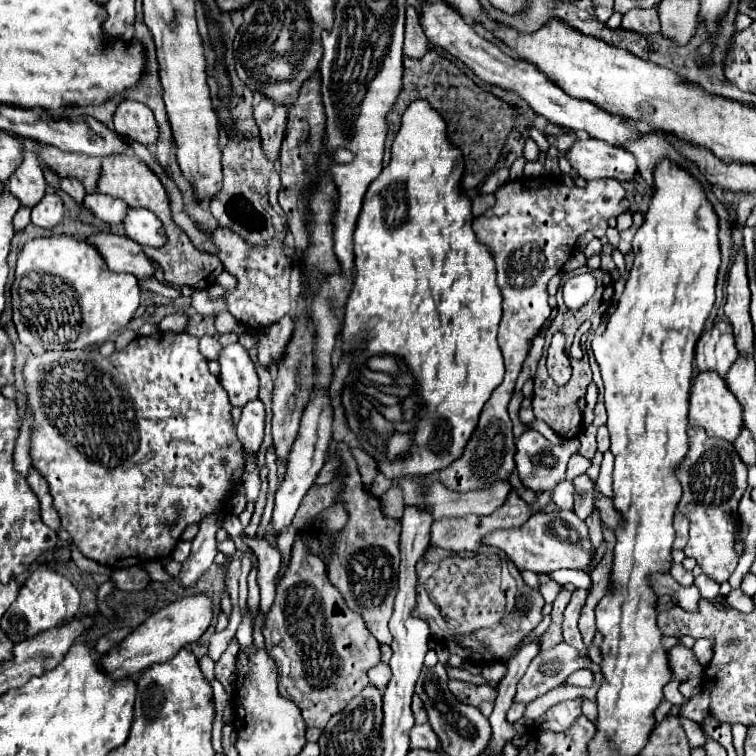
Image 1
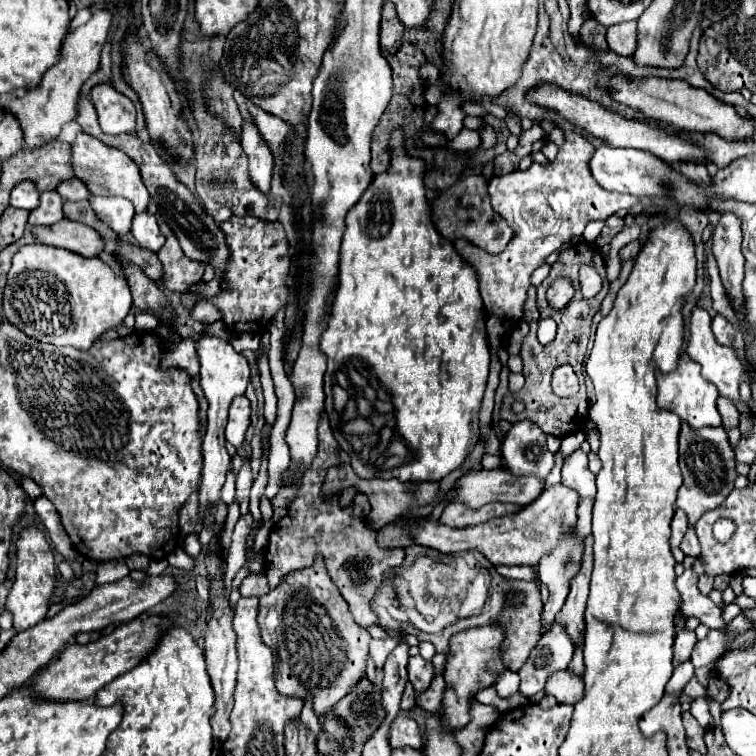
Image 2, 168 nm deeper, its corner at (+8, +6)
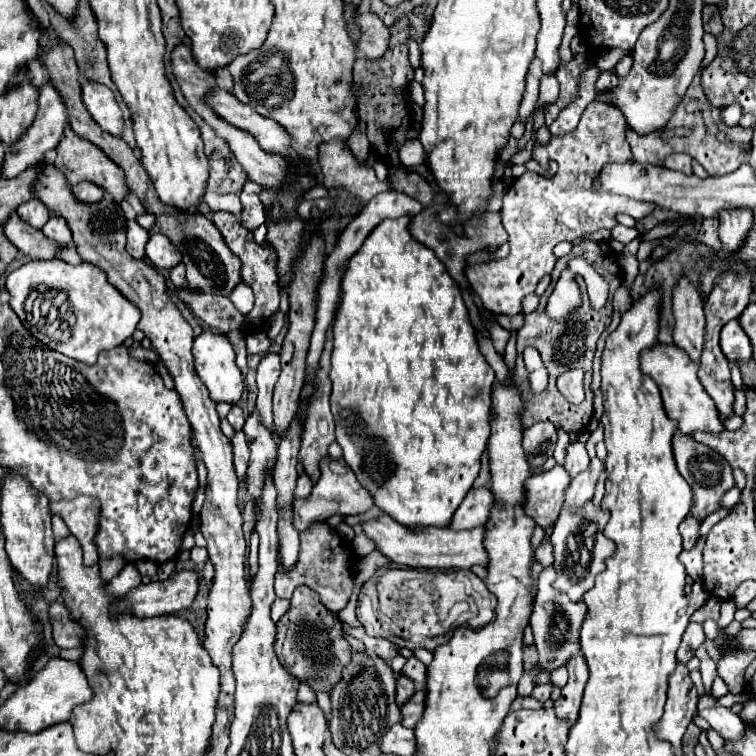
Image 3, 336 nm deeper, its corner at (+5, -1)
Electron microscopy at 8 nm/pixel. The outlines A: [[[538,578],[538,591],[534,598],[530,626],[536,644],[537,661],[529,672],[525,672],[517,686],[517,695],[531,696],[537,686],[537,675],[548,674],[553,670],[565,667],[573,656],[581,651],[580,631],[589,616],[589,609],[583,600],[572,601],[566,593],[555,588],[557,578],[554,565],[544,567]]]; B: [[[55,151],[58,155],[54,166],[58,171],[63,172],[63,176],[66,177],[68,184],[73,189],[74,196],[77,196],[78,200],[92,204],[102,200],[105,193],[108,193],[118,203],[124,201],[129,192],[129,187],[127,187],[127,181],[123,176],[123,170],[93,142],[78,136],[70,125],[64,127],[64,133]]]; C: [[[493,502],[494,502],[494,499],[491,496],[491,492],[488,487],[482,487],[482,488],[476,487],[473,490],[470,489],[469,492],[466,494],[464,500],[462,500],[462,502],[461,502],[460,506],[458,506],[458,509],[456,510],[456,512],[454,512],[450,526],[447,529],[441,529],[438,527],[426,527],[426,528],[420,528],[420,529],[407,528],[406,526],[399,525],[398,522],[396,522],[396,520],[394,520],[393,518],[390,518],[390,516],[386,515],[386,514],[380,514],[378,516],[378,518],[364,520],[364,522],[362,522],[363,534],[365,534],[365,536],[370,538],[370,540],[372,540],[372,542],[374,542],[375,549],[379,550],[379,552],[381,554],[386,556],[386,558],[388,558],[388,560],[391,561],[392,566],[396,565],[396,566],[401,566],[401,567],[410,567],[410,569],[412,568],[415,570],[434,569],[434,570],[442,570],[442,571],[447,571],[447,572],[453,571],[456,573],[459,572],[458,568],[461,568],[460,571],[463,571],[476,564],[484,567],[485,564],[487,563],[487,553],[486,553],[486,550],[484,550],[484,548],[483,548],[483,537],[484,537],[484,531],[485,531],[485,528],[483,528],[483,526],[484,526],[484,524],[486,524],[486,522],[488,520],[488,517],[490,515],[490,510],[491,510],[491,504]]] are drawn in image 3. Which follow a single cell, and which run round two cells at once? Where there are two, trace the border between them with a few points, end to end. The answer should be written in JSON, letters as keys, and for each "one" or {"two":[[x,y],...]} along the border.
{"A":"one","B":{"two":[[70,186],[86,180],[100,186],[105,192]]},"C":{"two":[[482,526],[460,530],[448,527]]}}

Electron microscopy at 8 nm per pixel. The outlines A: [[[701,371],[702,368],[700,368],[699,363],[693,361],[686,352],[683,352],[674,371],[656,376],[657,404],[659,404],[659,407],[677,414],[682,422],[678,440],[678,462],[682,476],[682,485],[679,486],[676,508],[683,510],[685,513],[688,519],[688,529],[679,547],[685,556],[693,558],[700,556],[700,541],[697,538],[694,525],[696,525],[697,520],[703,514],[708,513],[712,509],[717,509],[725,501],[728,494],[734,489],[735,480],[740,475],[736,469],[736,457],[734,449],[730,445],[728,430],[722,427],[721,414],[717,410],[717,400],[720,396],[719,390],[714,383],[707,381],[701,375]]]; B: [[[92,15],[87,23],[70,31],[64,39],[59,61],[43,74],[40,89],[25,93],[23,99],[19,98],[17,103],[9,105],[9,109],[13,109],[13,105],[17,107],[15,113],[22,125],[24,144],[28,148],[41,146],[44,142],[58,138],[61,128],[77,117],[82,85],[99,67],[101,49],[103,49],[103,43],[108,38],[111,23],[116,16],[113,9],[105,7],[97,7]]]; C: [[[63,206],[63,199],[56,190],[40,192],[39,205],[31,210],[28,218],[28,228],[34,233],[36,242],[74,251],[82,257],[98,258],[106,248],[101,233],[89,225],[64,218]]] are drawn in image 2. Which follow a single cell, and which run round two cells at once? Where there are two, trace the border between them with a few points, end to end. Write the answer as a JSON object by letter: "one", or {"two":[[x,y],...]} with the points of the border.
{"A":{"two":[[682,422],[685,421],[692,428],[721,426]]},"B":"one","C":{"two":[[63,218],[54,224],[39,225],[31,229]]}}

